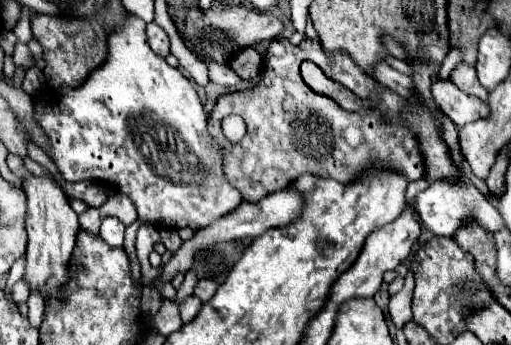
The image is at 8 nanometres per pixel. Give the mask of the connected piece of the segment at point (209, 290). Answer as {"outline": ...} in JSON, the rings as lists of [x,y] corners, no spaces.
{"outline":[[[200,279],[200,281],[196,283],[196,287],[194,287],[194,295],[196,295],[202,303],[206,303],[206,301],[216,293],[216,289],[218,289],[218,283],[216,283],[216,281],[212,281],[212,279]]]}

